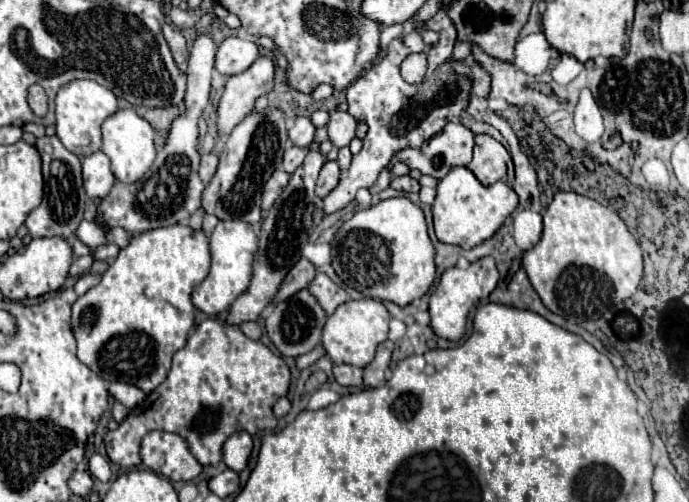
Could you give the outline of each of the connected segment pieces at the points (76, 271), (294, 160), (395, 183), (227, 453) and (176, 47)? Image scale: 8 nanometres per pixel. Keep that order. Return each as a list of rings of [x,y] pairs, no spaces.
[[[86,255],[86,257],[76,257],[72,267],[70,267],[70,275],[84,275],[88,269],[92,267],[92,257]]]
[[[290,147],[286,153],[284,153],[284,171],[288,171],[288,173],[294,173],[300,165],[302,165],[302,161],[304,161],[304,157],[306,157],[306,149],[304,147]]]
[[[404,175],[404,177],[396,177],[396,179],[392,179],[390,187],[396,189],[396,191],[404,191],[404,193],[410,193],[410,191],[412,191],[412,193],[418,193],[418,189],[420,189],[418,181],[412,179],[410,175]]]
[[[236,431],[232,437],[226,439],[224,449],[222,449],[222,461],[226,463],[226,467],[230,467],[232,471],[240,473],[246,463],[248,463],[248,455],[252,451],[252,437],[248,435],[248,431]]]
[[[162,23],[162,33],[168,41],[168,47],[172,51],[172,57],[176,61],[178,69],[184,73],[186,71],[186,39],[184,39],[184,35],[180,33],[180,29],[176,29],[168,23]]]

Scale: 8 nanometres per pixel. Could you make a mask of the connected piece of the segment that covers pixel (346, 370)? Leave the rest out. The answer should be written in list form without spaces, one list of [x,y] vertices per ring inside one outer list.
[[[336,365],[334,379],[346,387],[360,387],[362,385],[362,369],[354,365]]]

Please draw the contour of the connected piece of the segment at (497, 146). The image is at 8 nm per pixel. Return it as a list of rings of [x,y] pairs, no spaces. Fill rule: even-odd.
[[[476,135],[474,139],[474,159],[468,169],[476,175],[482,185],[492,185],[506,177],[508,151],[500,141],[490,135]]]

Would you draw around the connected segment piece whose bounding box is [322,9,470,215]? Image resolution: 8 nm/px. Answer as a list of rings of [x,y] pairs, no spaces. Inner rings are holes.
[[[440,9],[424,27],[430,27],[440,33],[440,43],[436,47],[426,47],[422,41],[422,35],[418,31],[412,31],[408,35],[400,35],[394,39],[384,55],[380,57],[380,63],[374,63],[368,71],[364,71],[348,89],[348,113],[356,119],[362,119],[368,123],[368,133],[364,137],[364,145],[358,155],[352,157],[348,175],[340,179],[336,189],[332,189],[322,201],[324,201],[324,215],[336,213],[344,209],[348,203],[354,201],[356,191],[362,187],[374,185],[378,173],[388,167],[390,159],[396,155],[398,149],[404,147],[420,147],[426,139],[442,131],[442,127],[456,119],[468,105],[468,93],[470,93],[470,81],[466,77],[458,77],[450,63],[452,63],[452,49],[456,43],[456,29],[452,27],[448,15]],[[410,53],[426,53],[428,55],[428,71],[422,83],[418,85],[408,85],[400,77],[400,63],[410,55]],[[442,73],[442,77],[438,75]]]

